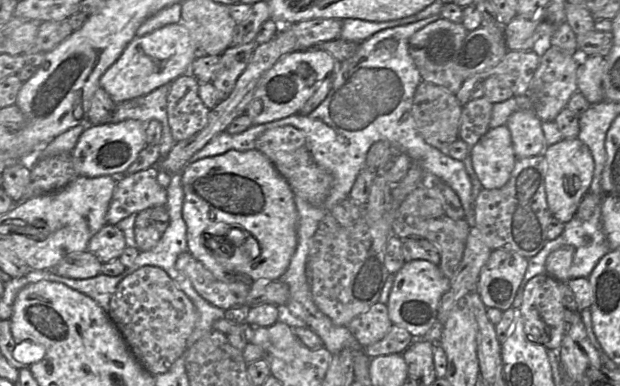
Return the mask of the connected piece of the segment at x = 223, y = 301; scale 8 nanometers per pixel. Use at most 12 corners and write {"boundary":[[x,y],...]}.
{"boundary":[[189,251],[176,267],[223,310],[244,306],[249,285],[218,280]]}

